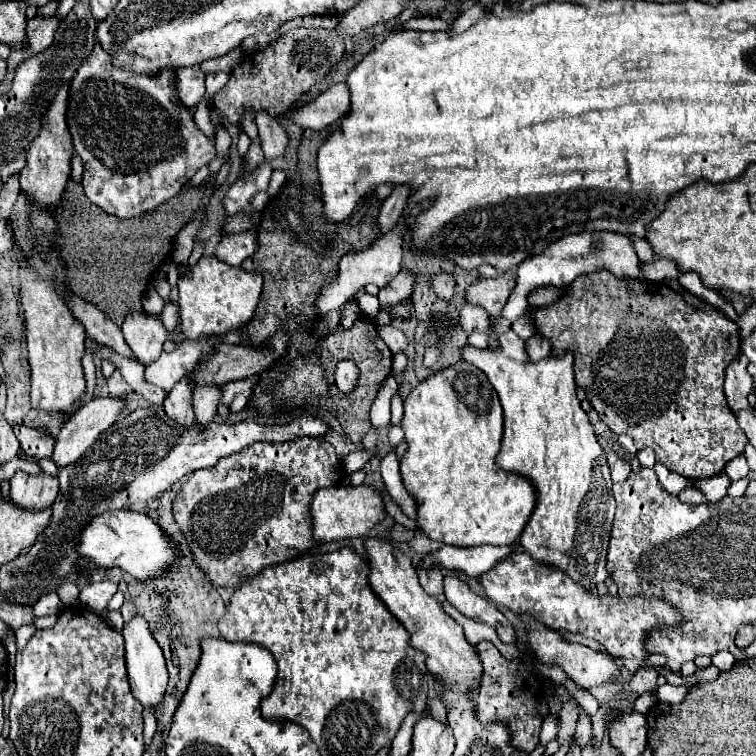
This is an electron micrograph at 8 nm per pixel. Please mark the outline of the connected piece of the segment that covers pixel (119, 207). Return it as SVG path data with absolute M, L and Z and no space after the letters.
M95 43L93 55L83 61L71 83L67 125L73 137L73 147L83 159L83 189L85 197L119 219L141 217L155 207L167 203L179 193L179 189L189 181L197 169L205 167L215 155L215 141L203 135L195 125L191 109L183 107L175 95L173 69L163 69L157 73L133 73L113 65L111 55Z

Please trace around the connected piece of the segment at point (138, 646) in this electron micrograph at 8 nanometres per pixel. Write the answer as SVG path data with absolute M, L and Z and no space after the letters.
M135 615L125 627L121 629L123 641L125 641L125 661L127 661L127 673L131 683L131 693L135 699L143 703L143 707L157 707L163 699L163 693L167 689L167 667L163 659L163 651L159 643L153 639L147 621L141 615Z

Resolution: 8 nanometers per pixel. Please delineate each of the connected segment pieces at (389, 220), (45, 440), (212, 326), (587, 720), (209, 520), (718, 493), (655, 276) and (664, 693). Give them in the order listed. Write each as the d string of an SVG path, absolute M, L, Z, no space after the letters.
M393 187L391 195L383 201L379 213L379 231L389 231L391 227L395 227L401 211L407 205L409 195L411 195L411 187Z
M15 425L15 435L21 441L21 449L27 455L39 459L51 457L55 445L55 439L51 435L25 425Z
M201 257L187 275L179 277L177 285L181 305L181 331L189 339L199 339L201 335L221 335L229 329L247 325L259 303L263 277L255 271L231 267L215 257Z
M582 713L577 720L575 740L580 747L584 747L592 735L591 716L587 713Z
M303 437L303 439L295 439L295 441L287 441L287 443L253 443L251 447L245 447L243 451L223 457L219 459L213 467L209 469L199 469L195 471L187 483L183 483L173 499L173 517L183 533L183 537L189 543L189 549L193 553L193 563L211 579L211 583L215 583L217 587L239 587L247 577L259 573L263 567L269 567L271 563L285 563L291 561L299 555L303 555L305 551L317 547L315 543L311 543L311 515L307 515L307 507L311 507L311 495L315 495L315 491L319 487L333 487L339 485L343 479L347 477L347 471L343 467L343 461L337 457L335 447L331 443L327 443L325 439L311 439L311 437Z
M719 473L719 475L707 477L707 479L695 479L693 485L697 489L701 489L711 503L717 503L717 501L721 501L727 495L727 489L731 485L731 479L725 473Z
M659 259L657 263L647 263L647 265L641 263L641 269L649 281L665 281L665 277L675 281L681 275L679 267L675 267L675 263L671 263L671 259Z
M665 683L663 687L657 689L657 693L659 693L659 701L669 703L669 705L677 705L677 703L681 703L681 701L685 699L687 691L689 691L687 685L669 685L669 683Z

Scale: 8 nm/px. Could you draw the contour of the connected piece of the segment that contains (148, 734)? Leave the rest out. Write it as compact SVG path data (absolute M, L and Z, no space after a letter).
M143 711L143 719L145 719L145 743L149 745L153 735L155 735L155 729L157 729L157 723L155 723L155 717L153 717L153 711Z

